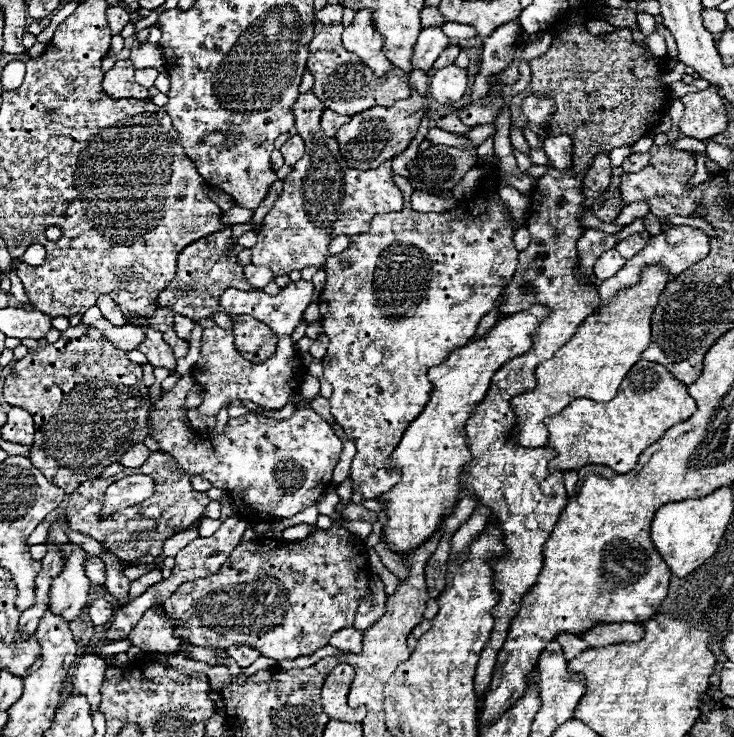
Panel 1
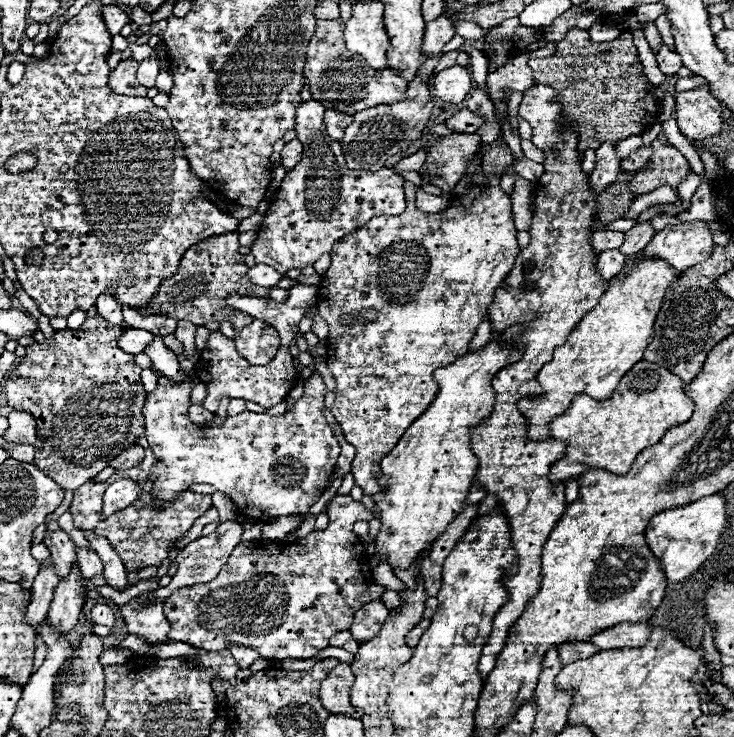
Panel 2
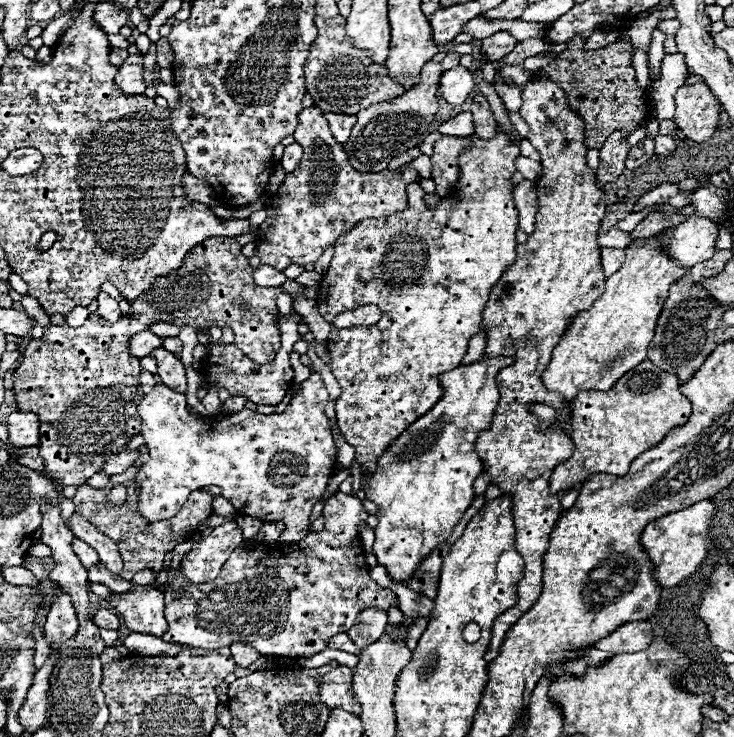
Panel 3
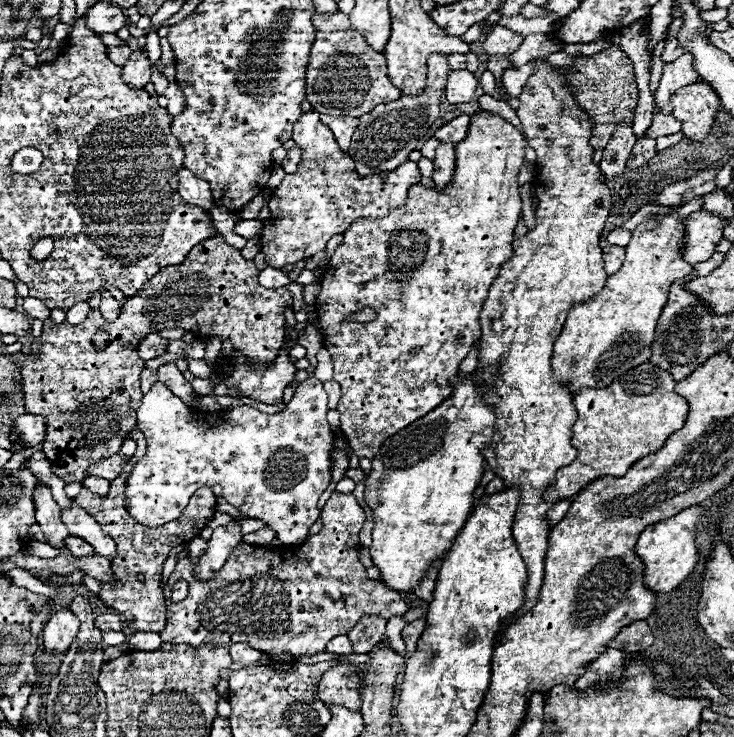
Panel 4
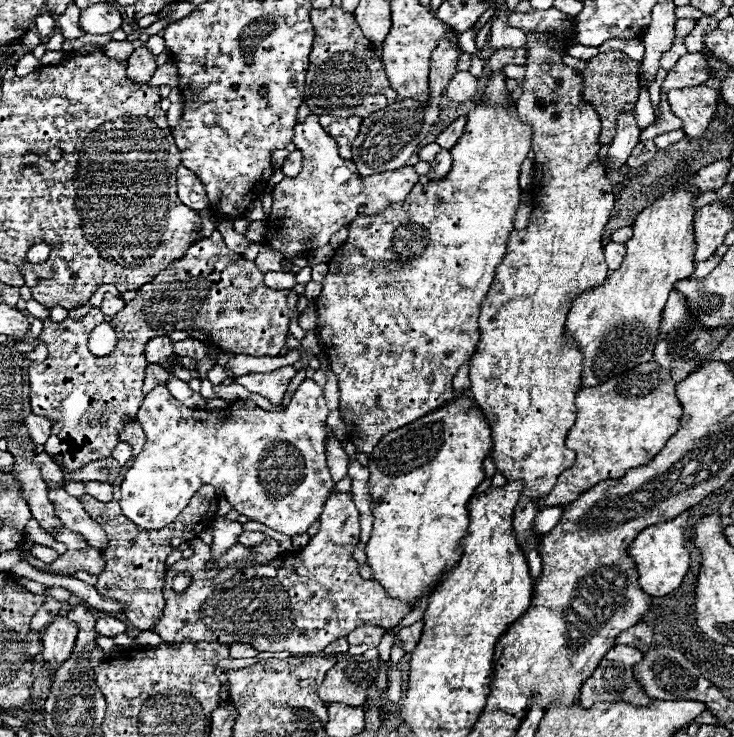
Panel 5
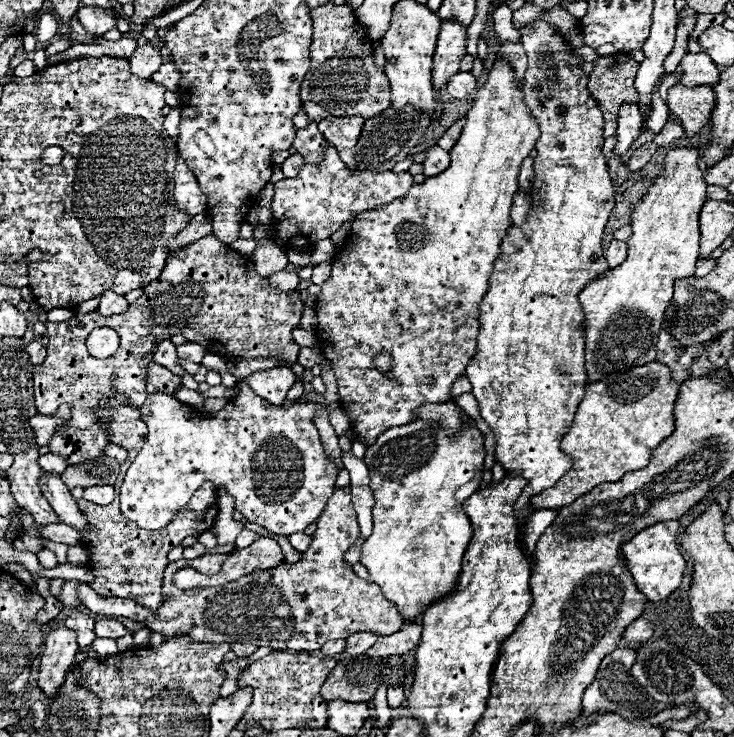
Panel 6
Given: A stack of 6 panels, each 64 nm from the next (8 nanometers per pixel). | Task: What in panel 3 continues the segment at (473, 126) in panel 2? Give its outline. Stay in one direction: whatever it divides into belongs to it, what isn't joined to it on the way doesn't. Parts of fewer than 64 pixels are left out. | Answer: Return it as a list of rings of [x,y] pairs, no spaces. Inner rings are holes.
[[[462,112],[462,114],[454,116],[452,120],[444,122],[444,124],[438,128],[438,132],[440,132],[442,136],[456,136],[456,138],[460,138],[460,136],[464,138],[464,136],[474,134],[474,122],[472,122],[472,114]]]

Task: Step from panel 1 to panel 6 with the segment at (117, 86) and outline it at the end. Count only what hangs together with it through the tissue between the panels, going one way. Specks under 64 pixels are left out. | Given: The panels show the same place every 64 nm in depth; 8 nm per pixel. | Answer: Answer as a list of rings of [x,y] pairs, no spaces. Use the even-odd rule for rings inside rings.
[[[152,44],[138,46],[136,52],[130,56],[130,66],[132,66],[132,74],[142,76],[142,78],[150,78],[162,66],[160,50],[154,48]]]

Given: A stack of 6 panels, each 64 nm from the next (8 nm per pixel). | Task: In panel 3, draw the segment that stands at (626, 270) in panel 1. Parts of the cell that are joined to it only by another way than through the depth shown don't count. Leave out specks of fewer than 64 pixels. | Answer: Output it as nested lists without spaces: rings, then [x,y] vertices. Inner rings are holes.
[[[688,216],[682,224],[668,228],[662,236],[664,250],[682,266],[692,268],[698,262],[710,260],[714,242],[718,238],[718,224],[704,216]]]

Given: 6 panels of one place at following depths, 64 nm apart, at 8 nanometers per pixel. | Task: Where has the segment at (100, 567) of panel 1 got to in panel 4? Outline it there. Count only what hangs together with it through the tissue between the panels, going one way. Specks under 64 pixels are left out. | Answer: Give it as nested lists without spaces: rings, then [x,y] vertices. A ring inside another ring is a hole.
[[[66,536],[66,546],[70,548],[70,552],[72,554],[76,554],[76,556],[88,556],[88,554],[92,554],[94,552],[94,548],[90,548],[90,544],[86,544],[86,540],[82,540],[82,538],[78,538],[78,536]]]

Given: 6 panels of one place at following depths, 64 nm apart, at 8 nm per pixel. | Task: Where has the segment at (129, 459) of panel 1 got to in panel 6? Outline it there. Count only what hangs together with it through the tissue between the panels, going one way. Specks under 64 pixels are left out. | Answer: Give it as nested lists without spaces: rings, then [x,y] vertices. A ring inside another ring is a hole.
[[[98,456],[94,460],[86,460],[82,464],[72,464],[62,472],[64,484],[72,488],[88,488],[88,486],[106,486],[114,484],[118,478],[120,464],[116,458]]]

